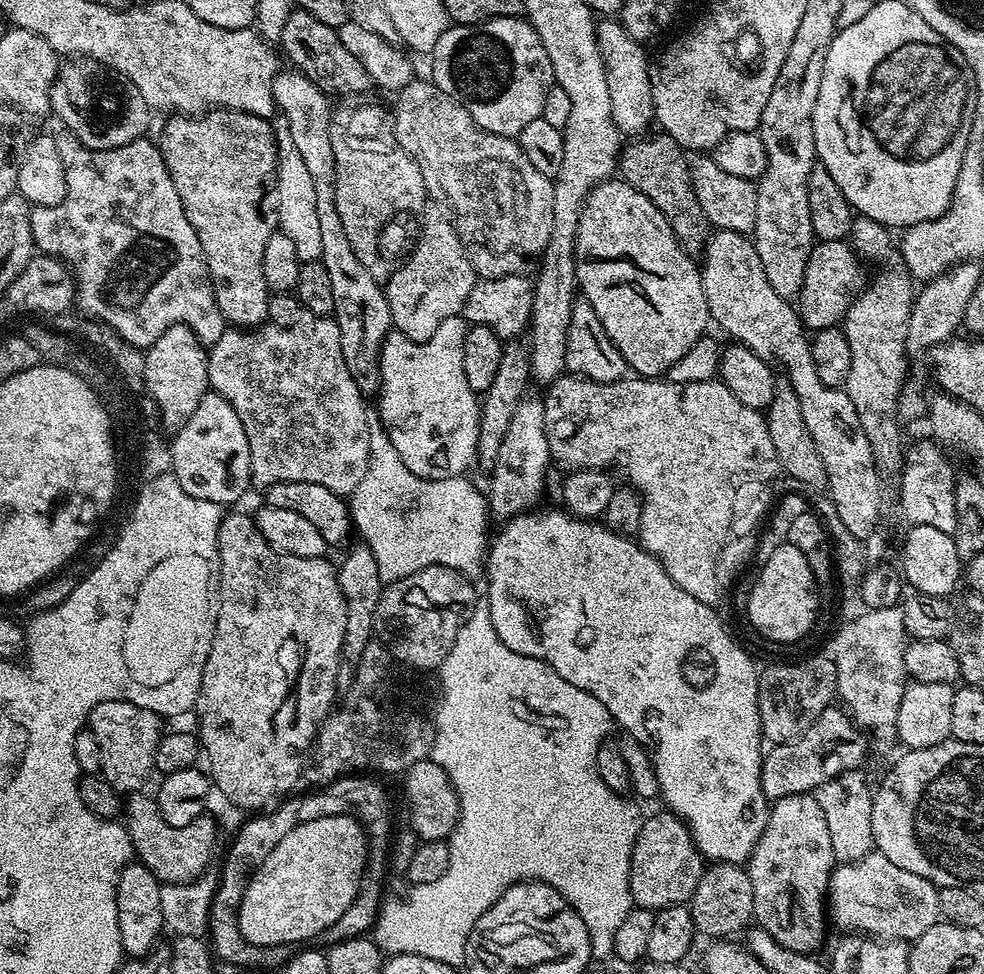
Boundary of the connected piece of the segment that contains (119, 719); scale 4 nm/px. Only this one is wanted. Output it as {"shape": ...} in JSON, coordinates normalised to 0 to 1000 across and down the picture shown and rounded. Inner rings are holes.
{"shape":[[[113,719],[102,721],[87,741],[100,761],[104,775],[102,795],[106,801],[112,803],[123,815],[143,812],[150,797],[157,793],[157,774],[167,753],[165,737],[141,723]]]}

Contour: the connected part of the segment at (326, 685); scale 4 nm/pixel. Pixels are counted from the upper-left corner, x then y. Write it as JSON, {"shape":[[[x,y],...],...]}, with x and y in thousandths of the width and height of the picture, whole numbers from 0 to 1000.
{"shape":[[[236,526],[225,533],[222,540],[222,573],[224,574],[224,589],[222,592],[222,619],[218,621],[220,642],[217,643],[217,655],[213,663],[213,671],[209,676],[209,684],[205,688],[205,700],[203,711],[199,718],[197,736],[203,742],[201,755],[206,779],[211,779],[209,785],[213,794],[214,804],[233,821],[244,830],[256,830],[252,832],[268,832],[277,823],[292,818],[293,813],[305,801],[305,796],[310,796],[309,775],[314,775],[319,761],[329,742],[330,735],[337,730],[339,720],[343,715],[341,705],[341,693],[346,687],[346,668],[348,667],[348,655],[352,651],[352,614],[346,605],[346,599],[341,592],[343,583],[336,579],[329,571],[319,573],[307,573],[299,569],[285,567],[276,563],[266,552],[259,533],[248,526]]]}

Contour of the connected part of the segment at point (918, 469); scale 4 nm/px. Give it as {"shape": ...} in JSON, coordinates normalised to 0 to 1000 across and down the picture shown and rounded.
{"shape":[[[946,450],[922,457],[917,468],[917,479],[913,485],[915,493],[915,522],[924,539],[950,540],[958,546],[971,546],[972,525],[970,524],[970,503],[973,486],[967,485],[960,461]]]}

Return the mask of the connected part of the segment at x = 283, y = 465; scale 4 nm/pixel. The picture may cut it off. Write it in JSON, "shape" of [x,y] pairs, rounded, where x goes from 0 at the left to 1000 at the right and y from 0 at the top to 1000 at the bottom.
{"shape":[[[309,322],[294,337],[269,331],[259,339],[229,339],[210,362],[212,399],[234,413],[238,425],[246,429],[254,454],[256,497],[270,503],[278,495],[323,495],[339,507],[357,510],[376,474],[376,428],[370,420],[371,403],[352,380],[340,328],[333,322]]]}

